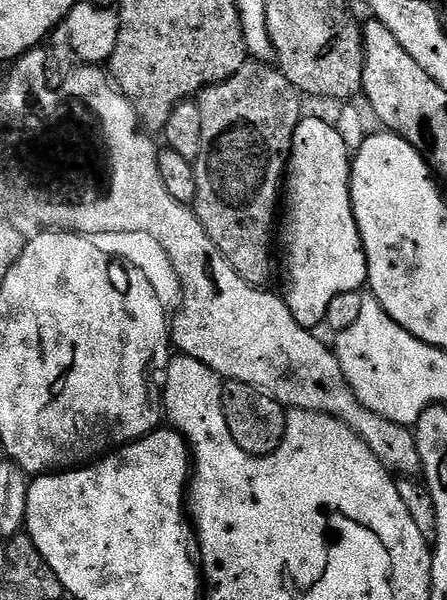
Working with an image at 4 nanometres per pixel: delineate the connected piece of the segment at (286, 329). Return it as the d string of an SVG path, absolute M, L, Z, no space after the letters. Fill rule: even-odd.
M77 66L69 76L69 81L60 81L56 85L57 96L45 97L40 92L37 100L43 98L41 104L49 108L49 104L57 104L57 108L65 108L69 112L69 124L73 124L73 94L84 97L93 108L97 109L108 132L109 144L113 149L113 196L105 200L105 204L93 204L89 208L89 220L85 220L85 208L73 208L77 216L73 216L73 224L77 224L77 233L92 238L96 233L107 231L140 231L148 229L151 236L158 236L165 243L165 251L170 255L171 262L176 262L184 276L185 304L183 310L171 313L171 340L178 353L194 356L203 362L211 371L222 378L238 380L250 384L263 392L269 393L286 409L302 408L308 412L322 412L341 420L366 444L382 466L390 473L401 478L413 478L421 471L421 459L417 453L417 437L404 424L396 424L363 406L359 398L351 390L345 380L343 370L337 361L336 351L329 348L317 337L316 331L299 326L286 306L284 299L273 292L265 292L264 287L247 283L227 262L227 258L211 242L211 238L197 221L197 213L192 207L175 202L171 194L167 194L167 186L163 186L163 178L159 178L157 165L158 145L149 141L150 133L143 127L137 116L137 111L131 106L129 99L111 83L110 77L97 66Z

